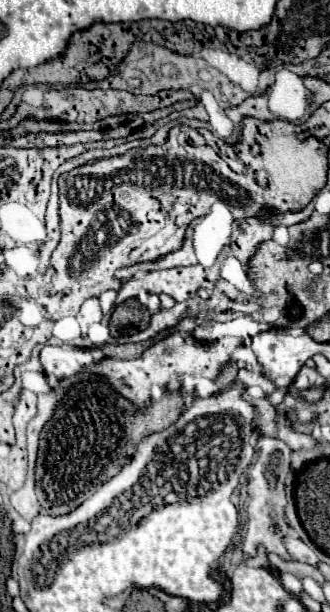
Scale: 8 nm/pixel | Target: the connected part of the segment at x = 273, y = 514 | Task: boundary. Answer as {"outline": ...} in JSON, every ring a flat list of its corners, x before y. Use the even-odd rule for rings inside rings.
{"outline":[[261,435,257,441,257,451,253,455,253,461,245,471,247,489,251,495,251,503,247,507,247,517,249,517,247,527,249,529,247,529,247,539,243,543,243,549,247,555,253,555,255,547,263,545,263,547,275,551,277,555,281,555,283,559,291,559,281,543,281,537,289,531,289,525,285,521,285,511,283,511,285,509,283,489,285,489,285,475,289,471,289,453,291,453,291,449,277,437]]}

